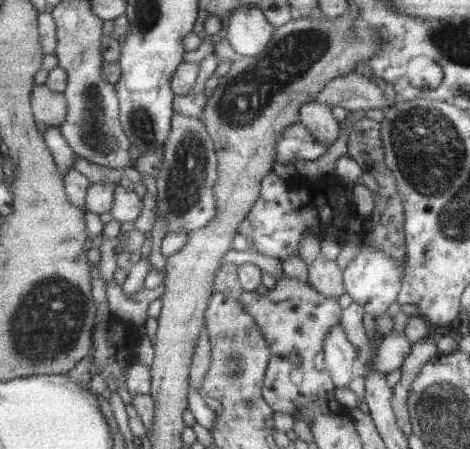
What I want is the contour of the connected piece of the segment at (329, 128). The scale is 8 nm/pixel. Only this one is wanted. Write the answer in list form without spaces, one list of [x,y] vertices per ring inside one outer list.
[[[316,101],[301,106],[301,122],[324,145],[334,145],[341,133],[341,122],[332,115],[332,106]]]

